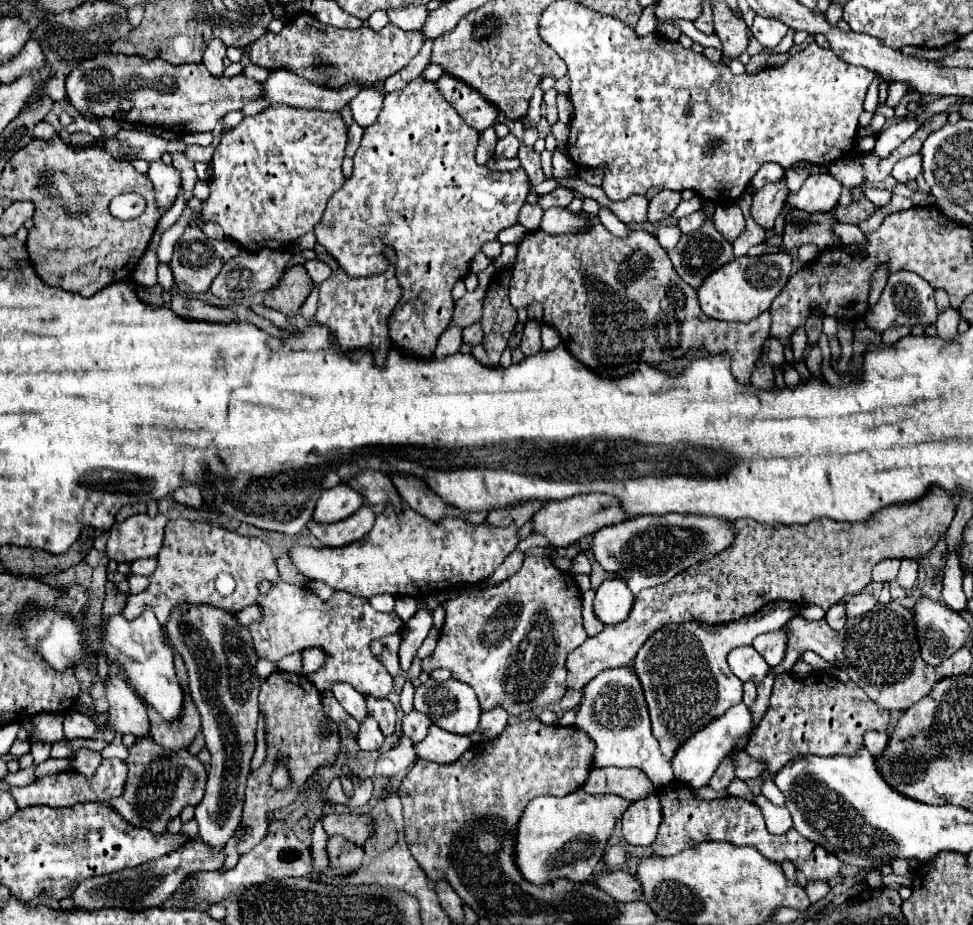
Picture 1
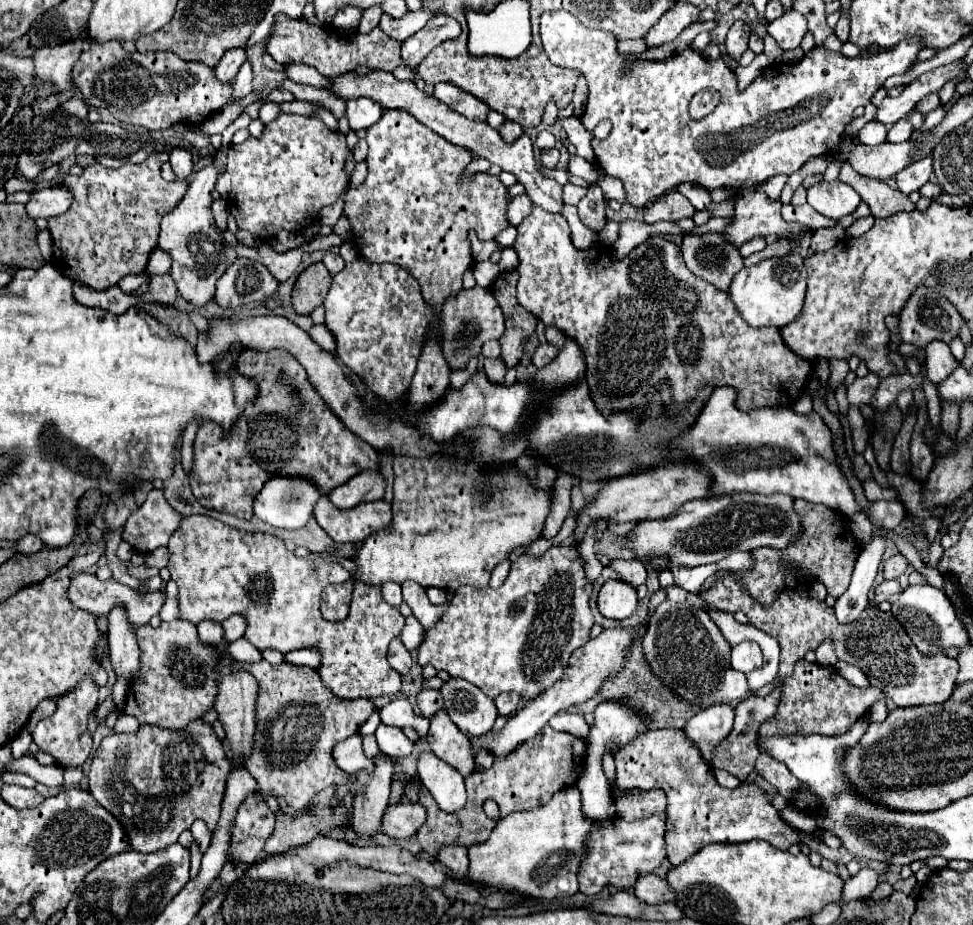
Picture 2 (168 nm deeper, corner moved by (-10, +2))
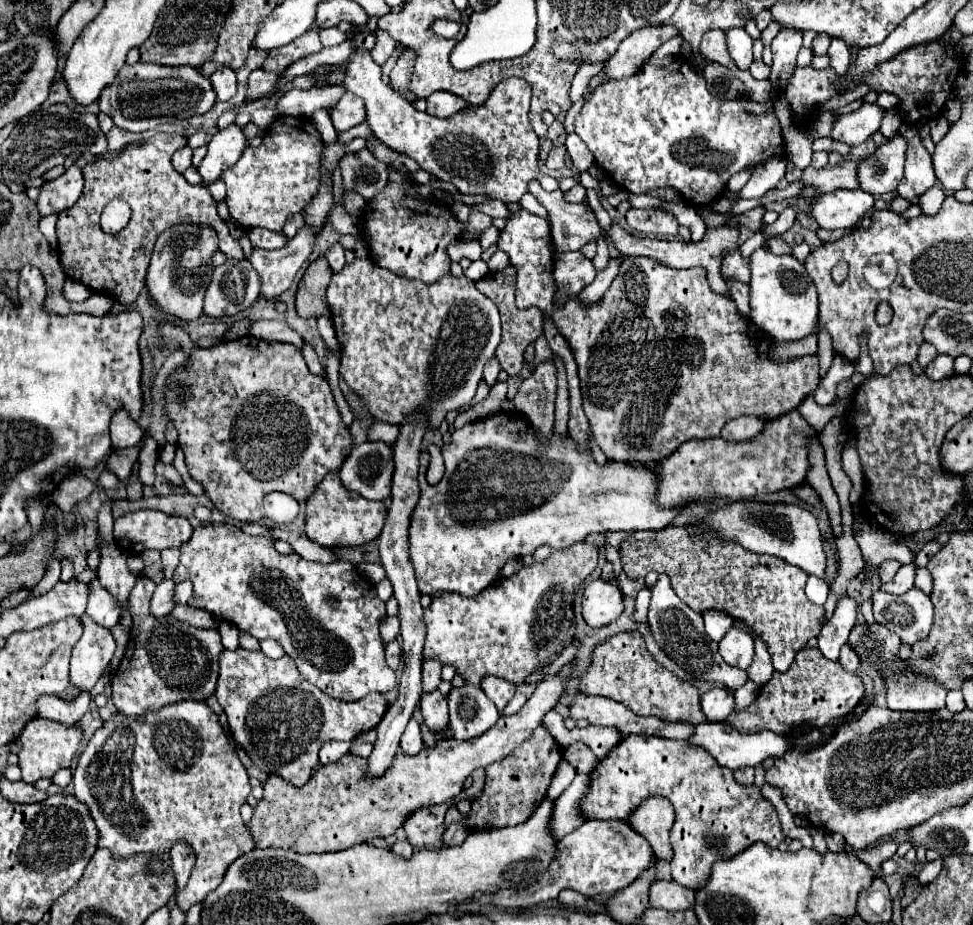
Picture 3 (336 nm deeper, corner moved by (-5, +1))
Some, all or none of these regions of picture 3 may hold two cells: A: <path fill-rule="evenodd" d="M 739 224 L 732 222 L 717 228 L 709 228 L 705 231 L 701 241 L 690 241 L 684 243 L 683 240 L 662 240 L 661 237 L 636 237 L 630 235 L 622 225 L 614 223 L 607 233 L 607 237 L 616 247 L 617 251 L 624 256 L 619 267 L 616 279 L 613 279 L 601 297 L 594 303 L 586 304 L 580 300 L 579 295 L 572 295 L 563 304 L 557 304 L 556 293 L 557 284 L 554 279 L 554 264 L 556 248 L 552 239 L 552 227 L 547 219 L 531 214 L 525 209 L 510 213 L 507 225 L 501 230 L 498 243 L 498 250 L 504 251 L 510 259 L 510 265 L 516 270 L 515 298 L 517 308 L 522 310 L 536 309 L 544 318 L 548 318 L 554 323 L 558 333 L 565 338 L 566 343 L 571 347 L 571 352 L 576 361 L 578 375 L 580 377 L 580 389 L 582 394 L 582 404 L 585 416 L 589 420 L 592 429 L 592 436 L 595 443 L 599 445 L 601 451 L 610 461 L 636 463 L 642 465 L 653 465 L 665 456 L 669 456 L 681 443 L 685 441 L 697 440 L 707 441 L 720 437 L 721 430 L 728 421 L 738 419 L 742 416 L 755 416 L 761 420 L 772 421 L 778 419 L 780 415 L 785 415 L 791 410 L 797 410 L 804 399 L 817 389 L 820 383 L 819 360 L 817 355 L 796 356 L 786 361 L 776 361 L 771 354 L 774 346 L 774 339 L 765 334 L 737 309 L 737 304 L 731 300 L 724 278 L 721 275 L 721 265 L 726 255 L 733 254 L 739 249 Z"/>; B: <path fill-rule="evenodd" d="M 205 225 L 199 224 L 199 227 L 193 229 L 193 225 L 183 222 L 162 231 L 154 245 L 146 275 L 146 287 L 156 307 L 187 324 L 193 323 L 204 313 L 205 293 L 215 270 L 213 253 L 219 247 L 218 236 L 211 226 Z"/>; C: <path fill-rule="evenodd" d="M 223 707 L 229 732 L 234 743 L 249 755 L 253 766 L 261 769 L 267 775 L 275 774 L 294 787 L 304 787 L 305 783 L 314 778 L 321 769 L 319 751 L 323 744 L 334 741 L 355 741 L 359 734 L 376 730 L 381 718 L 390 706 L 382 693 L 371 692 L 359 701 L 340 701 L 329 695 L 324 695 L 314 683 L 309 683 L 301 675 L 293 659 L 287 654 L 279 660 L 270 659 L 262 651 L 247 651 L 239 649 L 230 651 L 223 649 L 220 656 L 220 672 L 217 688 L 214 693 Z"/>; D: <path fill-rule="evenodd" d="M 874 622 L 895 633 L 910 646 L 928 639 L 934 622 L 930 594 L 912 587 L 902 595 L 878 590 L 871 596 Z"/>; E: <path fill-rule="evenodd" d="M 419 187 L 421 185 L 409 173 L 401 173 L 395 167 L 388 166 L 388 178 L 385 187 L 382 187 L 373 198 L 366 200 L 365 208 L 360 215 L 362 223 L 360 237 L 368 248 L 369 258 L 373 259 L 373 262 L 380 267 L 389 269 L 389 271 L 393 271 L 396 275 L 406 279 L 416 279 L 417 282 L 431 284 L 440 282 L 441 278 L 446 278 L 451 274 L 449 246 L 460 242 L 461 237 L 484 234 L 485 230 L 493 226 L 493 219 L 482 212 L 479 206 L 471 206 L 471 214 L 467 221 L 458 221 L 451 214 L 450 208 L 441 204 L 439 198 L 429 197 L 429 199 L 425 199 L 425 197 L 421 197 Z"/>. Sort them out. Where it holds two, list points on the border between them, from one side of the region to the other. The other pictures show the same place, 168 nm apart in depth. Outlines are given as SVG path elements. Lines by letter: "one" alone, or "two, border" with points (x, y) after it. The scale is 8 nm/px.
A: two, border (624, 256), (650, 256), (675, 268), (700, 266), (705, 271), (708, 285), (729, 297)
B: one
C: one
D: one
E: one

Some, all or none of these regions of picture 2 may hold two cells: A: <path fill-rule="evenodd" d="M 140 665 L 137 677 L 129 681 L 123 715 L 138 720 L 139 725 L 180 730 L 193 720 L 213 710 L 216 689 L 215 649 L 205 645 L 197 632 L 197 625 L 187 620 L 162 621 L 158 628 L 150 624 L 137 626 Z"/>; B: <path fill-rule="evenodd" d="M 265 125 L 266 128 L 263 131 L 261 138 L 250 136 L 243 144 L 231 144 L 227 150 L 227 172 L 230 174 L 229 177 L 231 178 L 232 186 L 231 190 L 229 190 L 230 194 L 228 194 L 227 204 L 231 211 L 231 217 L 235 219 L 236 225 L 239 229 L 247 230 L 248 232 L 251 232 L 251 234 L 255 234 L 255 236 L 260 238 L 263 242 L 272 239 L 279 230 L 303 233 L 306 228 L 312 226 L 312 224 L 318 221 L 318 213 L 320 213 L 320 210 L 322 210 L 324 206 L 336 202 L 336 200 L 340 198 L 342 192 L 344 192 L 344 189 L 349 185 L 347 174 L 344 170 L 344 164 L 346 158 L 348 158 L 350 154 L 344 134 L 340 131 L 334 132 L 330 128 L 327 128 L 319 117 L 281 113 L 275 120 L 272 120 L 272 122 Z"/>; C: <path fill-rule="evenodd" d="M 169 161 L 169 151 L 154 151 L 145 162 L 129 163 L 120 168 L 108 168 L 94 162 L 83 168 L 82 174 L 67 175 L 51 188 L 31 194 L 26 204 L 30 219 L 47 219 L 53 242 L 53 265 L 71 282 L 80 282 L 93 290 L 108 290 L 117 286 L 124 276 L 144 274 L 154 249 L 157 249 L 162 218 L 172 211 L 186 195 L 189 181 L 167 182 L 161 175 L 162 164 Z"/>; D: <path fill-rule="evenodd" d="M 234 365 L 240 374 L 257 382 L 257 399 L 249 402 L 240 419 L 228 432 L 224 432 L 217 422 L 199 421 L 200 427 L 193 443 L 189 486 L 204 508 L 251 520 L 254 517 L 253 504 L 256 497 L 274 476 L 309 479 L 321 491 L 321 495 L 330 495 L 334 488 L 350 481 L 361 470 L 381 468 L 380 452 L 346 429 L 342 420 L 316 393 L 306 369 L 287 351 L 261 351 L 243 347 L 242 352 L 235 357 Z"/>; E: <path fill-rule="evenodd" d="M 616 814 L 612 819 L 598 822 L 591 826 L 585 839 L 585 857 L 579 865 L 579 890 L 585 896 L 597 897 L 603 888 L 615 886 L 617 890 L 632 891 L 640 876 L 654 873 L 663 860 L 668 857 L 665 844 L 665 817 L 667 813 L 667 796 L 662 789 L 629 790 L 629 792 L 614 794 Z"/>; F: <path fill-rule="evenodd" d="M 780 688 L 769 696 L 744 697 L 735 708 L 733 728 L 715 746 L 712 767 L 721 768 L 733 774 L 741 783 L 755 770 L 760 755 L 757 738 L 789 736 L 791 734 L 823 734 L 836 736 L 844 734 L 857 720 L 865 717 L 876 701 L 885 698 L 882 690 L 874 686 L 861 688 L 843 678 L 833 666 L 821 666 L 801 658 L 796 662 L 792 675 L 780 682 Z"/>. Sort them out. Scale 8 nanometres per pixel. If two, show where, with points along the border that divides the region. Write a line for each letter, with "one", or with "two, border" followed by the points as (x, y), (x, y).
A: one
B: one
C: two, border (58, 184), (65, 186), (69, 190), (72, 195), (72, 202), (62, 213), (46, 218)
D: one
E: two, border (615, 817), (617, 816), (628, 821), (655, 814), (664, 817)
F: two, border (780, 688), (775, 711), (762, 721), (757, 728), (759, 736)

